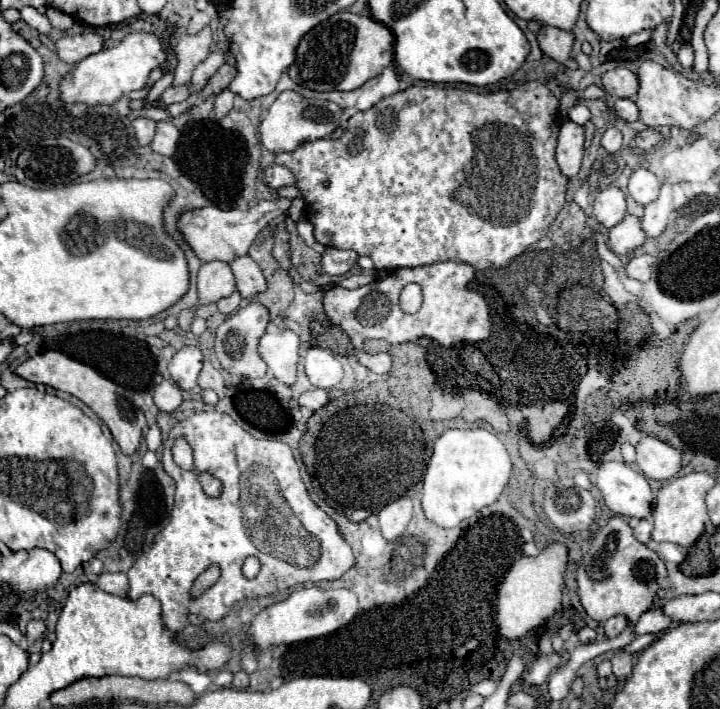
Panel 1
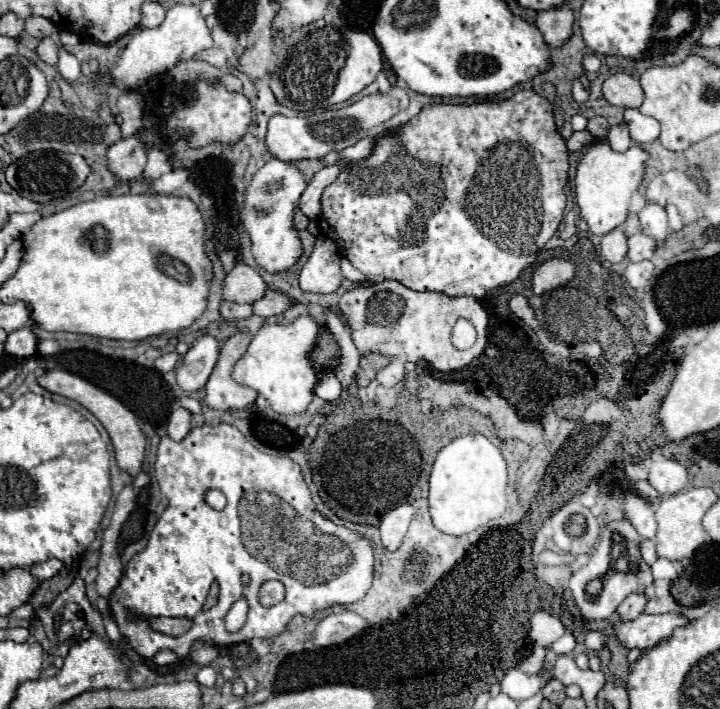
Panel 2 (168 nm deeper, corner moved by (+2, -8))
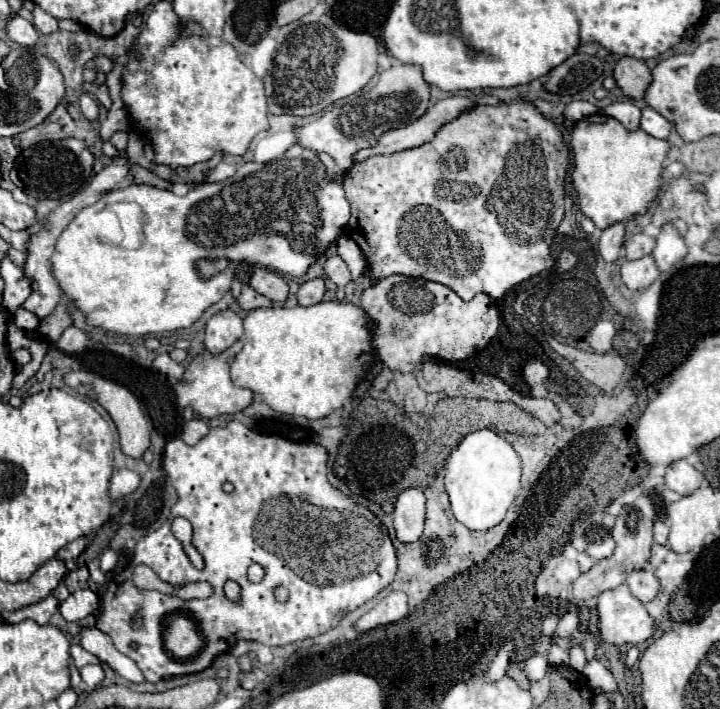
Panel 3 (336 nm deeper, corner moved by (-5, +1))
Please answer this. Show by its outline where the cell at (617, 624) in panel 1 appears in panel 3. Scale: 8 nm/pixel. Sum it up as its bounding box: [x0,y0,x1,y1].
[628,569,660,603]

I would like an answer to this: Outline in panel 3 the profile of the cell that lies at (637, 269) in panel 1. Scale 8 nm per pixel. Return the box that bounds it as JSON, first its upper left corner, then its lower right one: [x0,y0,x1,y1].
[622,255,660,291]

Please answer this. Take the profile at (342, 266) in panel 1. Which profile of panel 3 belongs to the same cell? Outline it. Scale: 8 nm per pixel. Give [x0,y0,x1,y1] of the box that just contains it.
[324,255,350,287]

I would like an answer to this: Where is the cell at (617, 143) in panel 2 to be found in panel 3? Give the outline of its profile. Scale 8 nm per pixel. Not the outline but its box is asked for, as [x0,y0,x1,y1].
[602,103,640,131]

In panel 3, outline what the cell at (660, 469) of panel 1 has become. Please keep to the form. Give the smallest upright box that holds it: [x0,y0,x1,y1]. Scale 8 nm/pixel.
[666,459,704,495]

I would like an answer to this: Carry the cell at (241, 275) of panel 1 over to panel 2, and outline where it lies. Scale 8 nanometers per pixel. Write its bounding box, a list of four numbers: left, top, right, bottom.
[253,290,295,318]

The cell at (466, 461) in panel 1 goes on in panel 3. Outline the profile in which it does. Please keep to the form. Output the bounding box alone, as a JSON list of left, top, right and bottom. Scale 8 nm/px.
[444,429,520,529]

